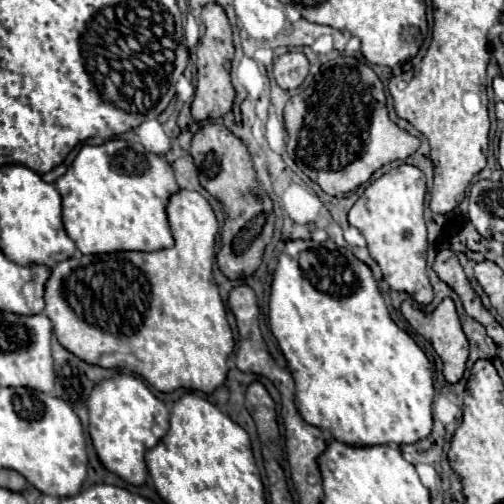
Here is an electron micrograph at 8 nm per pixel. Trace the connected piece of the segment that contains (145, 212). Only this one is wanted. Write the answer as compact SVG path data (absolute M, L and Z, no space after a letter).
M111 139L103 145L85 145L75 157L67 173L57 181L57 189L63 197L63 223L67 235L75 241L83 255L115 253L115 251L157 251L175 245L175 239L167 221L167 203L181 187L173 175L173 167L159 155L145 151L135 141Z

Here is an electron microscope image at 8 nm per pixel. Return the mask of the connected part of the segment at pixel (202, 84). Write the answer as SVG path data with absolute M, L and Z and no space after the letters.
M215 3L203 7L201 19L205 23L205 35L201 37L197 49L197 91L195 91L195 101L191 105L191 115L195 121L223 117L231 109L235 97L235 89L229 79L229 67L233 59L233 39L231 39L229 19L223 7Z

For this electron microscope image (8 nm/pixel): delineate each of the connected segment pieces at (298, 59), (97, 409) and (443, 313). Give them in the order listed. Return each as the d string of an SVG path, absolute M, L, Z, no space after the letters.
M291 51L281 55L273 65L275 81L281 89L295 91L309 73L309 61L301 51Z
M119 373L95 385L89 397L89 435L101 463L131 485L143 485L147 477L145 451L155 447L169 429L169 411L147 385L131 375Z
M445 297L439 303L439 307L433 313L429 313L429 315L423 313L423 311L419 311L417 307L413 307L413 303L407 299L401 305L401 313L413 325L413 329L417 333L421 333L425 339L431 341L431 345L435 347L437 355L443 359L443 375L445 375L445 379L449 383L457 383L463 377L463 373L465 373L465 363L467 363L467 357L469 357L469 343L467 343L467 337L465 337L465 333L461 329L461 321L457 317L453 299Z

